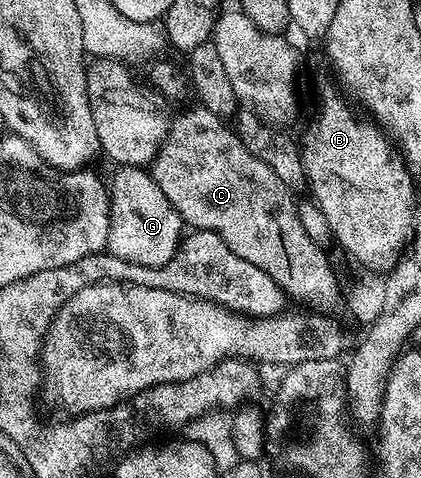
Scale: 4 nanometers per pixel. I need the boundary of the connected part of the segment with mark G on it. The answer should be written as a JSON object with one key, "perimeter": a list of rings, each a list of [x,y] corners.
{"perimeter":[[[125,165],[114,170],[115,186],[109,189],[113,206],[109,218],[110,252],[122,261],[139,266],[164,267],[180,250],[185,237],[185,222],[179,212],[165,199],[165,191],[146,168]]]}

